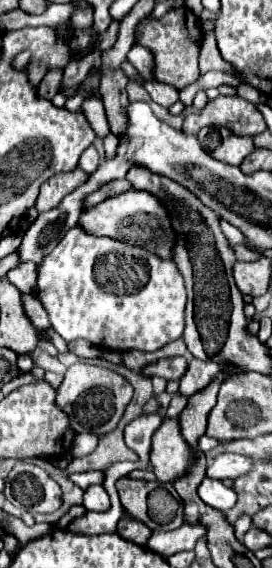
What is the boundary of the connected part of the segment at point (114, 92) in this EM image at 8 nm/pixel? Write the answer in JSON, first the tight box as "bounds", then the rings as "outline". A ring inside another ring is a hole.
{"bounds":[100,71,128,135],"outline":[[[102,71],[102,81],[100,81],[100,95],[104,99],[106,107],[106,117],[110,131],[114,135],[122,135],[126,131],[126,107],[128,107],[128,97],[126,97],[126,83],[128,77],[124,71]]]}

